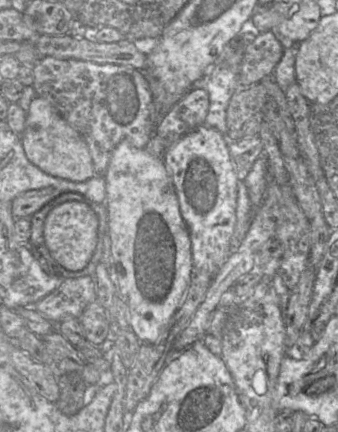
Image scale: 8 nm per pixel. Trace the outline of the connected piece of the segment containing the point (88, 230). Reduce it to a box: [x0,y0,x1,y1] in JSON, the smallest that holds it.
[44,201,98,271]

